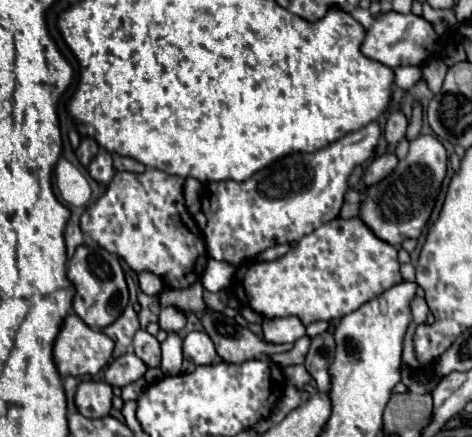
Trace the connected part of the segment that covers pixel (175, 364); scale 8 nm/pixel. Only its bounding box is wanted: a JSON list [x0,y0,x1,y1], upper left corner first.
[160,332,182,376]

